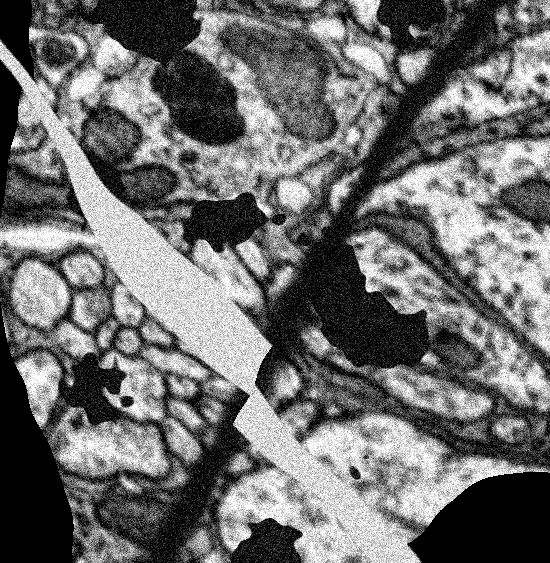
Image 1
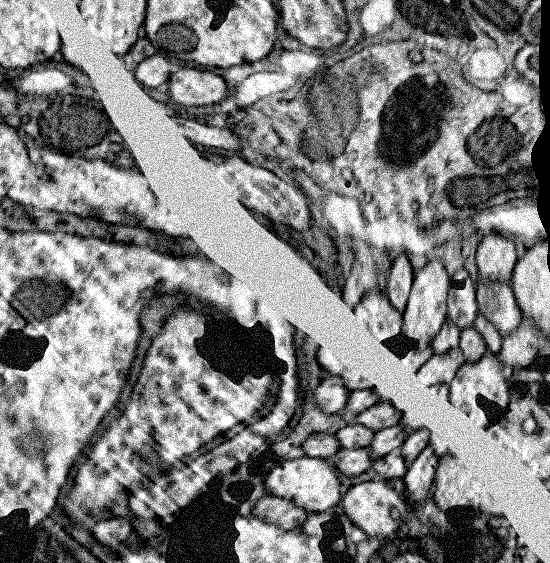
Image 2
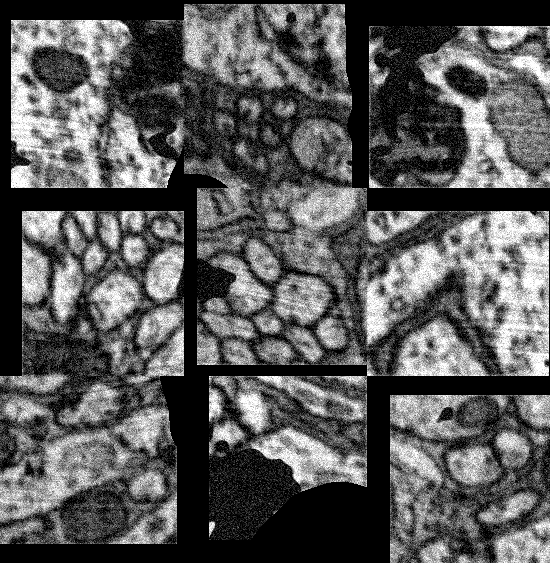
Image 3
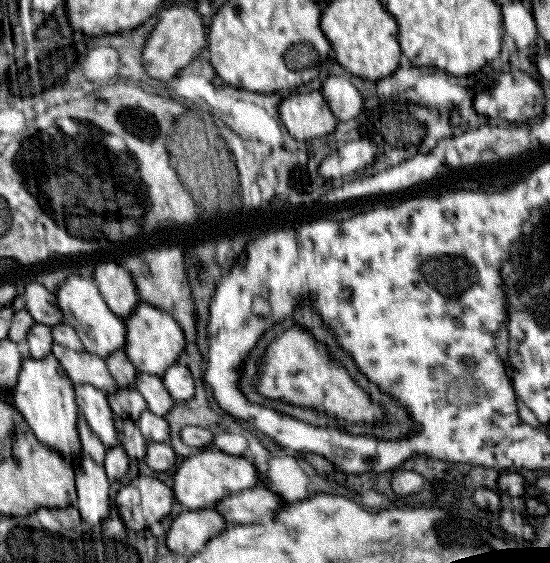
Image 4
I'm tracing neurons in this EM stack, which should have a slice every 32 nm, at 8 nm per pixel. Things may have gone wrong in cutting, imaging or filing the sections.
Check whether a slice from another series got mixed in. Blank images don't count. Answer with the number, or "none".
none

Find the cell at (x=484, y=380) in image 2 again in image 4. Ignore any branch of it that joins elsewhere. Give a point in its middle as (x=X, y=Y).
(x=46, y=395)

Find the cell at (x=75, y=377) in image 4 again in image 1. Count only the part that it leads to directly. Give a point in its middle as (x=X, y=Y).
(x=163, y=360)

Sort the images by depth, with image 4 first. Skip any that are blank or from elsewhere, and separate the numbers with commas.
4, 3, 2, 1

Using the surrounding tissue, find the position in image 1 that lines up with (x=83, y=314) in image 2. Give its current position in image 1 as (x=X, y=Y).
(x=498, y=220)

